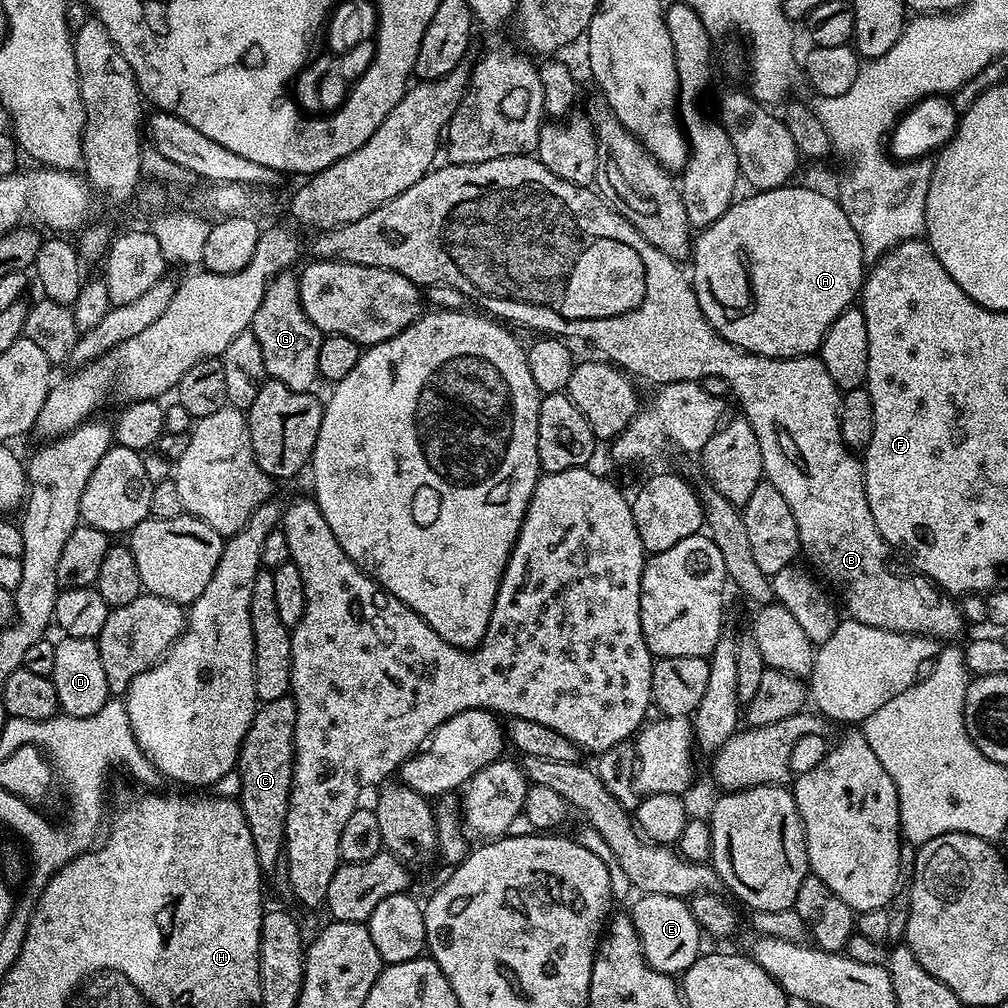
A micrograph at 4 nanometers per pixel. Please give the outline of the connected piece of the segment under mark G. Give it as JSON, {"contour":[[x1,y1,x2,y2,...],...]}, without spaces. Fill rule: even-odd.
{"contour":[[285,270,269,279,250,331,258,338,258,346,262,346,264,370,271,379,299,392,309,391,313,387,311,384,317,383,318,346,322,333,310,318,306,318,300,301,300,282,291,271]]}

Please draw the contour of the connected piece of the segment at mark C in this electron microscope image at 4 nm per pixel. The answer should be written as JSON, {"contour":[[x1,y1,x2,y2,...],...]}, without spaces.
{"contour":[[291,695,278,698,274,702,263,702,256,709,256,716,246,730,246,738,240,747,238,771,240,774,240,795,238,803,246,822,250,826,250,834,254,838,254,850,258,854,258,866,261,873,268,874,276,868,276,862,282,858,284,848,284,823,290,802,292,789,292,765,296,762,296,751,292,749,294,738,294,722,296,721,296,703]]}

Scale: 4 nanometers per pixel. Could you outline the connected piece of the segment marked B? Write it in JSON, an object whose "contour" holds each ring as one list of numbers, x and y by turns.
{"contour":[[535,155,503,156,481,164,448,162,445,165,445,168,433,167,428,175,418,182,414,182,414,186,410,186,410,190,402,190,402,194,398,194,390,202,378,206,378,210,366,214,366,218,358,218,358,222,343,224,340,228,330,228,313,235,316,237,312,240,313,253,311,255,322,260,335,260,345,264,361,264,371,268,394,270,421,286,445,284,456,287,473,305,484,304,483,311,501,321,509,322,508,320,510,320,514,324,525,324,528,328,537,328,537,333,551,334,557,338,577,336,578,339,593,344,601,352,597,353,601,357,607,358,617,368,633,377,641,376,642,379,656,384,655,386,673,384,683,380,702,382,708,376,726,378,726,382,730,382,732,387,734,400,740,403,740,408,744,411,741,412,743,419,748,420,750,426,754,426,754,434,758,434,758,446,762,446,762,466,767,483,773,484,782,493,782,498,786,498,786,506,790,506,790,514,794,514,803,559,808,559,813,565,808,564,825,581,828,579,836,587,836,592,840,595,845,610,848,611,845,613,851,619,862,622,866,626,874,626,891,632,910,632,913,636,930,636,940,642,951,641,948,640,951,636,958,635,963,628,966,628,959,603,941,592,928,577,910,570,909,565,880,537,880,531,874,526,874,514,870,514,870,506,866,502,864,466,861,457,844,444,840,433,839,410,842,392,837,388,834,378,830,378,830,374,826,374,826,366,819,358,811,355,795,356,789,360,775,360,769,356,755,356,752,352,745,352,743,348,726,342,726,338,719,336,702,314,691,279,686,272,680,269,683,267,677,261,662,254,662,250,650,246,650,242,646,242,646,238,642,238,642,234,638,234,638,230,634,230,634,226,630,226,628,219,607,203,599,191,566,182,562,178,558,178,558,174,550,174,550,170,546,170,546,166,542,166,542,162,537,160]]}

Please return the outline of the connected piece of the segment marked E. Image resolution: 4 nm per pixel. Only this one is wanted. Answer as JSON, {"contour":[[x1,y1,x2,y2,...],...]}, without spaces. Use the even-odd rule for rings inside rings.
{"contour":[[645,892,637,895,631,904,630,915,649,968,669,974,683,974,702,954,700,923,694,918,689,901,670,894]]}

